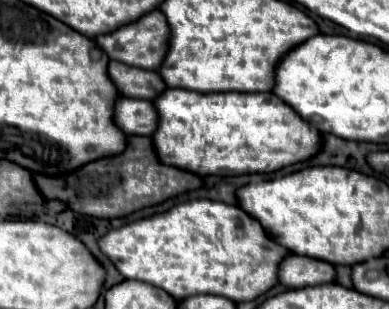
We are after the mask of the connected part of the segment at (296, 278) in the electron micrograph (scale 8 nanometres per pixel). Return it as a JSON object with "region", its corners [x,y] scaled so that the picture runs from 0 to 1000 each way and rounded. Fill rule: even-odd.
{"region":[[[746,822],[720,854],[720,919],[740,932],[781,932],[864,913],[864,874],[848,848]]]}

